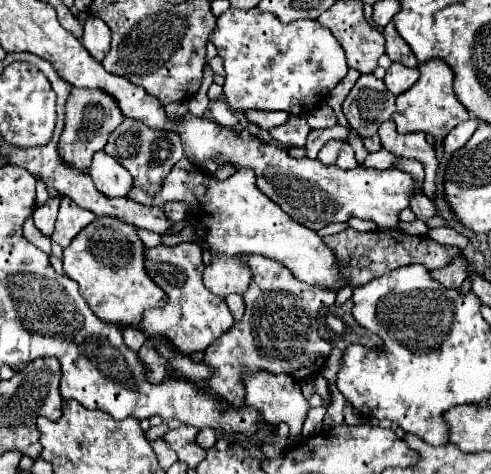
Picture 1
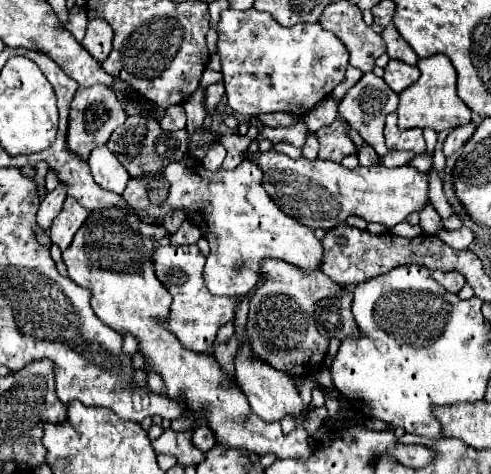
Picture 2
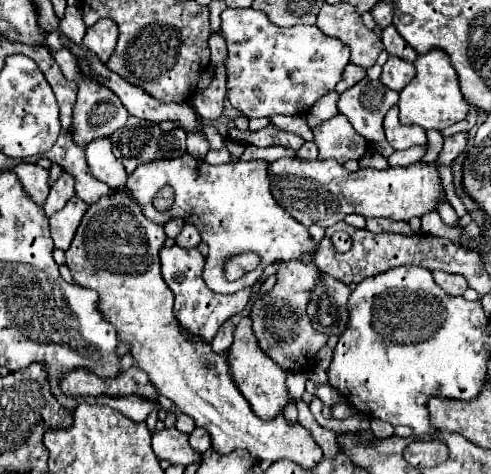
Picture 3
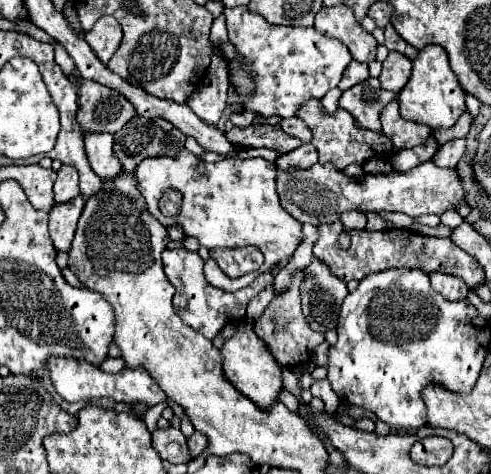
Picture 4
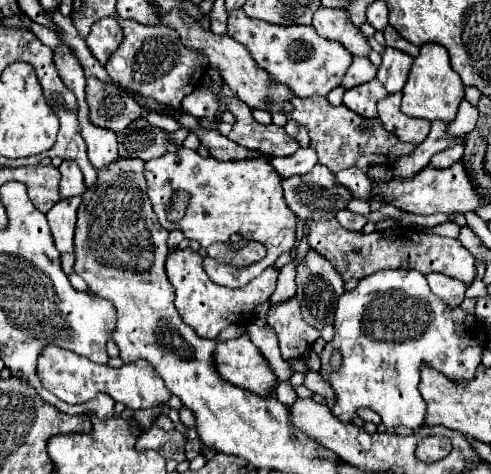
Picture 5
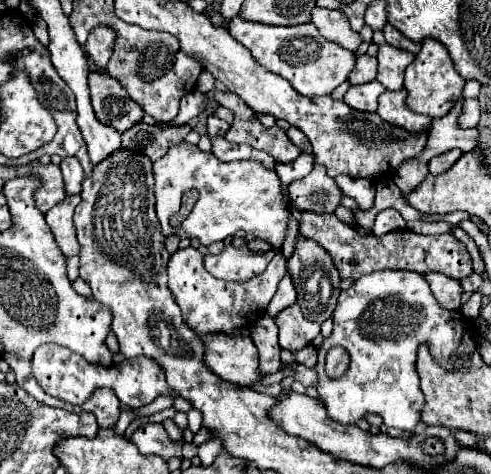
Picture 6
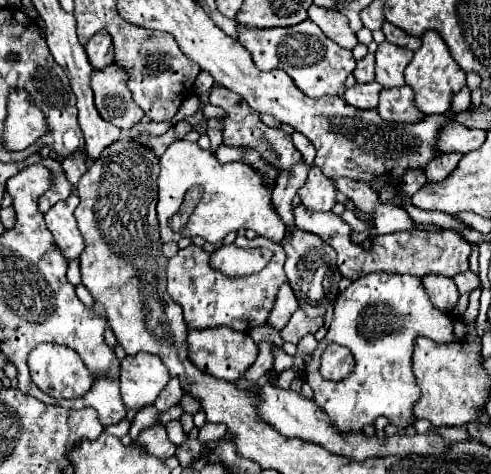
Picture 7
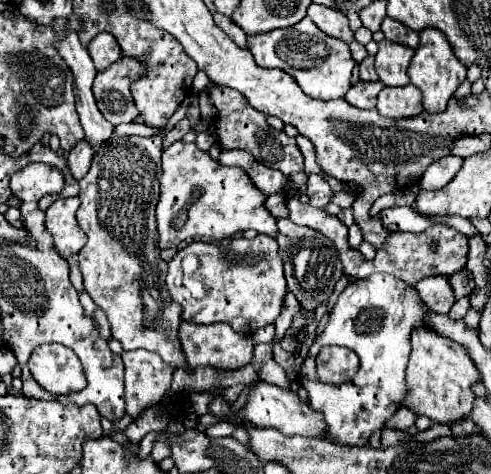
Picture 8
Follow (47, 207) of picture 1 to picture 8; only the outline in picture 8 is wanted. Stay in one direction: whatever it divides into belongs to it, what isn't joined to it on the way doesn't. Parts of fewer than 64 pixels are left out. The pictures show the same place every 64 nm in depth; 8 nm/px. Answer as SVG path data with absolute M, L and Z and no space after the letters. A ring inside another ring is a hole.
M80 140L80 144L76 144L76 148L72 148L72 152L68 154L68 166L76 180L80 180L88 172L92 156L94 156L94 148L90 146L88 140Z

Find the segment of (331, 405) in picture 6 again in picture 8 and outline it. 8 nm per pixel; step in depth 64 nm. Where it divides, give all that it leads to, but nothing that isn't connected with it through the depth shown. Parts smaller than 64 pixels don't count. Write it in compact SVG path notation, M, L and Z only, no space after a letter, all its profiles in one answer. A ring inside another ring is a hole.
M374 274L372 278L356 280L338 296L338 302L328 314L328 324L322 334L316 334L308 356L298 366L298 382L308 392L308 404L314 412L324 416L324 440L346 446L368 446L370 436L386 426L386 420L400 408L406 392L404 370L410 354L408 336L416 326L424 326L424 304L414 288L400 284L394 276ZM328 344L346 346L360 356L360 370L354 380L340 386L318 382L314 360L320 348Z

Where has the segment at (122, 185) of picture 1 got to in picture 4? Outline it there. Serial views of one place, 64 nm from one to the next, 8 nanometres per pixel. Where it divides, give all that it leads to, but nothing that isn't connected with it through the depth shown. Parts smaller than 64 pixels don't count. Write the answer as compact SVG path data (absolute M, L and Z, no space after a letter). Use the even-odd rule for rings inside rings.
M86 132L86 156L90 160L92 170L102 178L112 178L122 172L122 164L114 154L114 138L112 134Z

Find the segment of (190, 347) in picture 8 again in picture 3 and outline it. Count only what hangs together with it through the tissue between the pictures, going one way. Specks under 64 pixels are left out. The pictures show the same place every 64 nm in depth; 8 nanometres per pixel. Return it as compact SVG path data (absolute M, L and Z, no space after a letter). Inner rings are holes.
M244 316L244 320L236 326L236 330L234 330L234 342L228 348L226 358L228 358L228 368L230 368L230 374L232 374L232 380L236 382L238 390L250 402L252 410L260 418L278 416L284 410L284 406L292 400L292 396L286 390L286 384L284 384L286 372L282 368L278 368L274 364L274 360L266 352L262 352L256 336L252 332L252 320L248 316Z

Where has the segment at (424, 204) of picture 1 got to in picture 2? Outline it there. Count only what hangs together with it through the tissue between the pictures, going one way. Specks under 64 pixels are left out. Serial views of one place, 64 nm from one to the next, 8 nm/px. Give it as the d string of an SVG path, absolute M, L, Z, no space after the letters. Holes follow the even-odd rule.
M428 204L428 208L424 208L424 212L420 212L420 220L422 220L422 232L424 234L436 234L436 232L444 230L442 218L432 208L432 204Z

